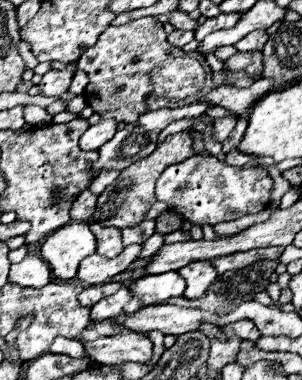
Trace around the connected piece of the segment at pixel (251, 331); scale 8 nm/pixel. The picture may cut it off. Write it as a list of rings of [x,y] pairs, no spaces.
[[[236,320],[236,322],[228,324],[228,326],[224,326],[224,334],[226,334],[228,338],[238,336],[238,338],[242,338],[242,340],[252,340],[252,342],[256,342],[256,340],[260,338],[260,332],[258,332],[258,328],[252,324],[252,320]]]

